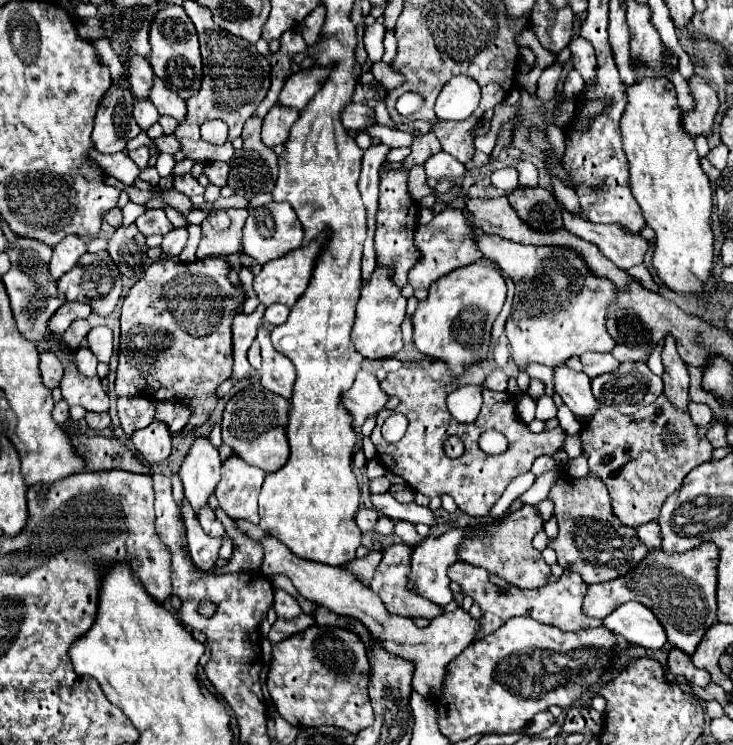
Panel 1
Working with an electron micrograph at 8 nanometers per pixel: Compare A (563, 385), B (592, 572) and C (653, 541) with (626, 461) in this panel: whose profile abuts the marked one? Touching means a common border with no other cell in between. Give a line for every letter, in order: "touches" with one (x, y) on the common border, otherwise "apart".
A: touches (592, 416)
B: touches (610, 502)
C: touches (645, 523)

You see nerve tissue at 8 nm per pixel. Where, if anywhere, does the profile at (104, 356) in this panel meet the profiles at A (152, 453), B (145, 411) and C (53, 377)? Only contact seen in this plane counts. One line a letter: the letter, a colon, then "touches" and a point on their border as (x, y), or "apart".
A: apart
B: apart
C: apart

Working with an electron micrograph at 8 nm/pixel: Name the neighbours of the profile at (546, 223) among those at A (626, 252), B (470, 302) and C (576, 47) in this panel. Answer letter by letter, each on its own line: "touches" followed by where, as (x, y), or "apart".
A: touches (561, 218)
B: apart
C: apart

